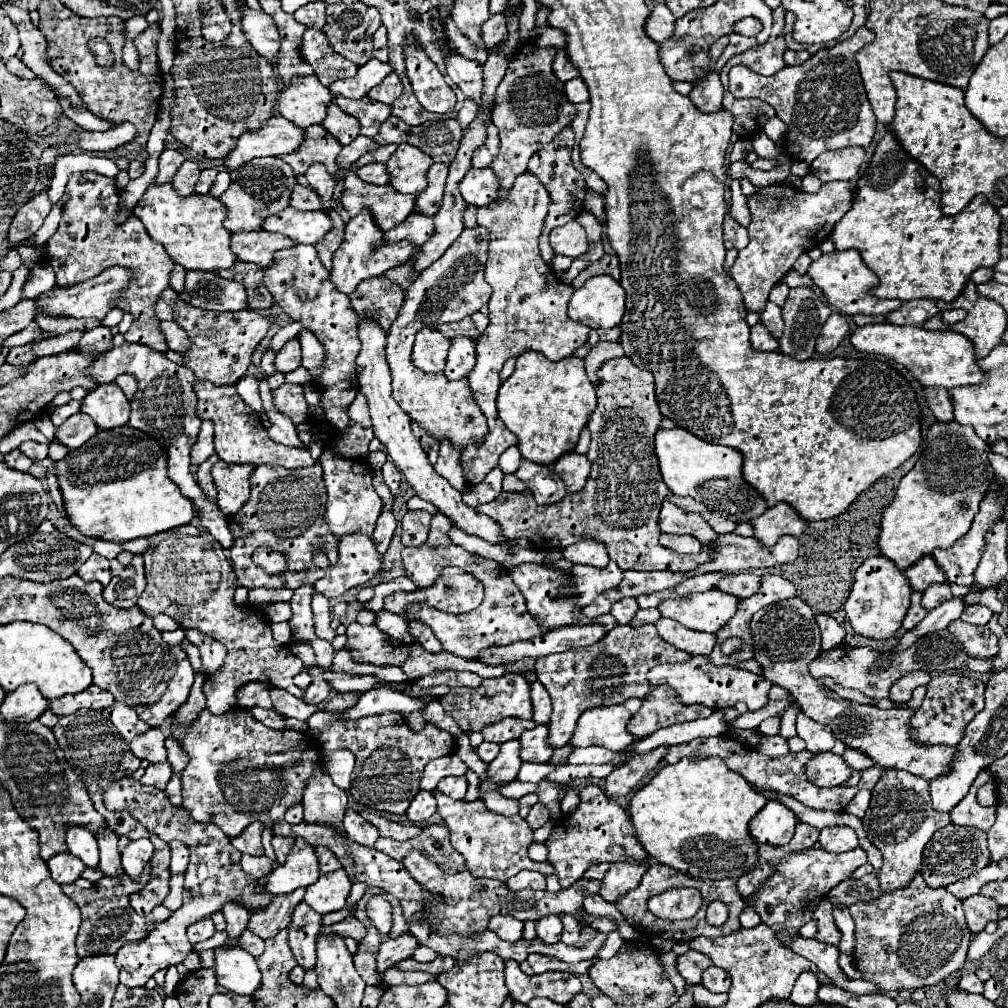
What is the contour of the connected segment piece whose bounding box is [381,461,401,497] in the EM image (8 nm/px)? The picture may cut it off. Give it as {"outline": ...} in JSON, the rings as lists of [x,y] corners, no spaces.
{"outline":[[[387,461],[381,471],[383,471],[383,479],[385,479],[387,487],[391,489],[391,495],[395,497],[397,491],[399,491],[399,485],[401,485],[401,473],[399,473],[399,469],[395,469],[395,465],[391,461]]]}

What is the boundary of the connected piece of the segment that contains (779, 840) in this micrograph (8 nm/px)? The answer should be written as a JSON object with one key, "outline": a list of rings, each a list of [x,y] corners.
{"outline":[[[769,799],[767,805],[751,819],[749,831],[757,843],[785,845],[793,839],[799,819],[781,801]]]}

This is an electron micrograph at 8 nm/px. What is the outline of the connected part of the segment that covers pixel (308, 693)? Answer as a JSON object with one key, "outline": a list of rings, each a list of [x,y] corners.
{"outline":[[[320,677],[315,678],[313,679],[313,683],[305,689],[303,701],[311,703],[311,705],[319,705],[321,701],[325,701],[329,697],[329,691],[331,691],[331,687],[329,687],[327,681]]]}

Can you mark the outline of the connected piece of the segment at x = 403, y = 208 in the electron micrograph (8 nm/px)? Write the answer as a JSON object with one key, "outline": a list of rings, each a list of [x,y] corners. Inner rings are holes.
{"outline":[[[349,171],[343,179],[343,195],[341,205],[349,211],[349,215],[357,215],[363,207],[367,207],[377,225],[383,231],[401,225],[407,215],[415,209],[415,195],[401,195],[389,183],[387,185],[371,185],[361,181],[353,171]]]}

